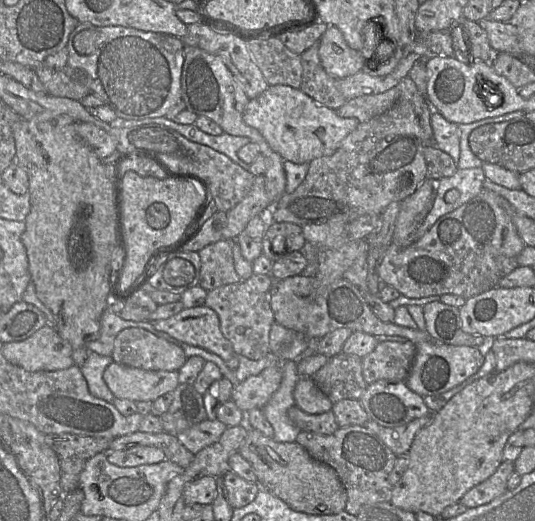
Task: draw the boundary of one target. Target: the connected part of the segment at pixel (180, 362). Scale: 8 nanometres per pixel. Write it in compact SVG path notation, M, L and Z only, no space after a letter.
M126 328L114 340L113 362L146 371L178 371L186 362L183 349L142 328Z

